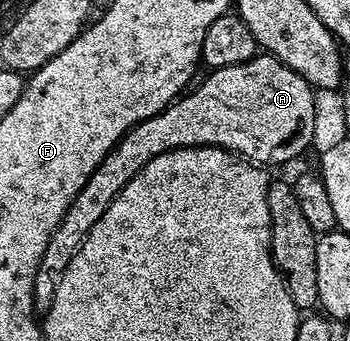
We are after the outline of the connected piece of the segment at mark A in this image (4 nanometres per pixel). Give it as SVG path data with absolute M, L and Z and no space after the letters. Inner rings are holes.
M261 52L246 63L213 69L207 75L209 77L200 86L197 84L158 115L129 129L122 140L104 156L102 163L98 163L90 179L86 179L82 191L74 195L70 207L66 207L66 215L62 215L62 223L54 227L50 235L50 243L46 243L46 251L42 251L42 259L34 275L32 303L37 314L47 314L54 299L54 291L62 279L62 271L66 271L70 259L74 259L78 247L86 239L94 223L98 223L98 219L106 215L106 207L110 207L110 203L119 195L122 187L126 187L126 183L130 183L130 179L134 179L134 175L141 173L158 155L181 147L215 147L227 149L228 152L235 153L236 156L261 167L269 167L268 165L284 165L287 161L294 160L299 153L307 151L308 144L316 133L318 119L314 115L313 87L306 79L302 79L302 75L298 75L298 71L290 71L290 67L283 65L271 53Z

